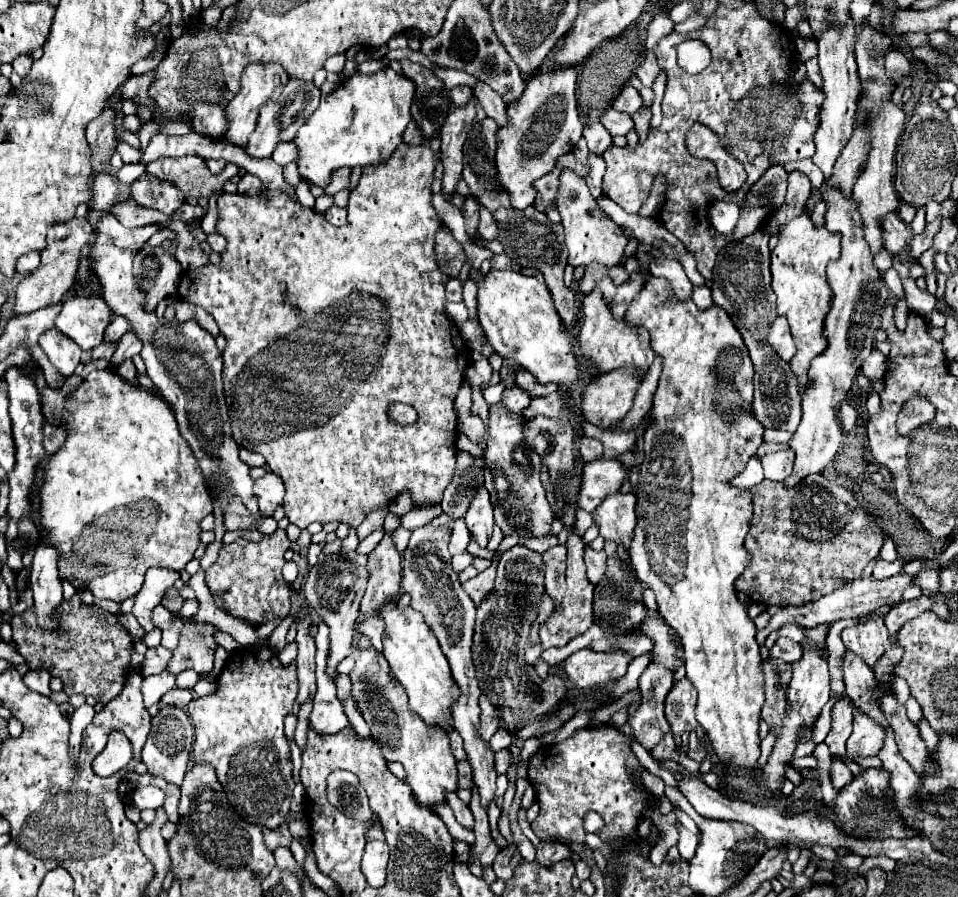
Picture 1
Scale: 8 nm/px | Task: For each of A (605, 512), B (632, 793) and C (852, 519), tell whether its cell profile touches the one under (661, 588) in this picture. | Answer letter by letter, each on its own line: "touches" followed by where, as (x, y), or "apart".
A: touches (636, 519)
B: apart
C: touches (744, 545)

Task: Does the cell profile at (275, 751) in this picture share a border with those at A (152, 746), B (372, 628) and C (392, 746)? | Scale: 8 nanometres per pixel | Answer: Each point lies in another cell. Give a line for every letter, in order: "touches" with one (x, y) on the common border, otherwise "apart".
A: touches (193, 732)
B: apart
C: apart

